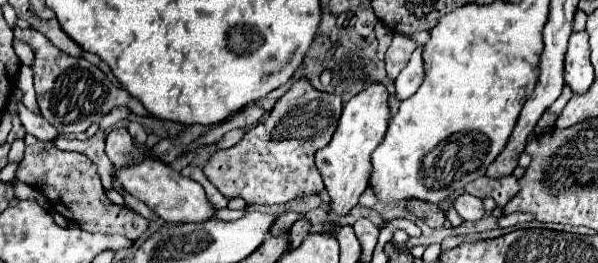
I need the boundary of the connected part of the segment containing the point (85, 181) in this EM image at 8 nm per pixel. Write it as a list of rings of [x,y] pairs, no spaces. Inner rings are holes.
[[[33,135],[25,139],[25,157],[17,167],[17,179],[27,185],[37,185],[43,195],[53,203],[53,209],[61,213],[67,221],[77,223],[79,229],[89,233],[119,233],[131,241],[139,241],[149,227],[149,221],[143,219],[129,207],[119,207],[111,203],[103,191],[101,179],[97,175],[97,165],[81,155],[71,151],[59,151],[51,141],[39,141]]]

